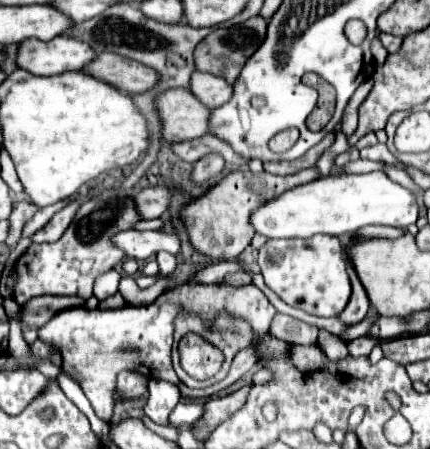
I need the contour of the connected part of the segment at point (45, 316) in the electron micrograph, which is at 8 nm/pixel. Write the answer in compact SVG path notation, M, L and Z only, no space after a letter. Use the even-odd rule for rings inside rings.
M35 296L21 306L21 324L29 328L41 328L53 314L71 306L83 306L85 300L77 296Z

